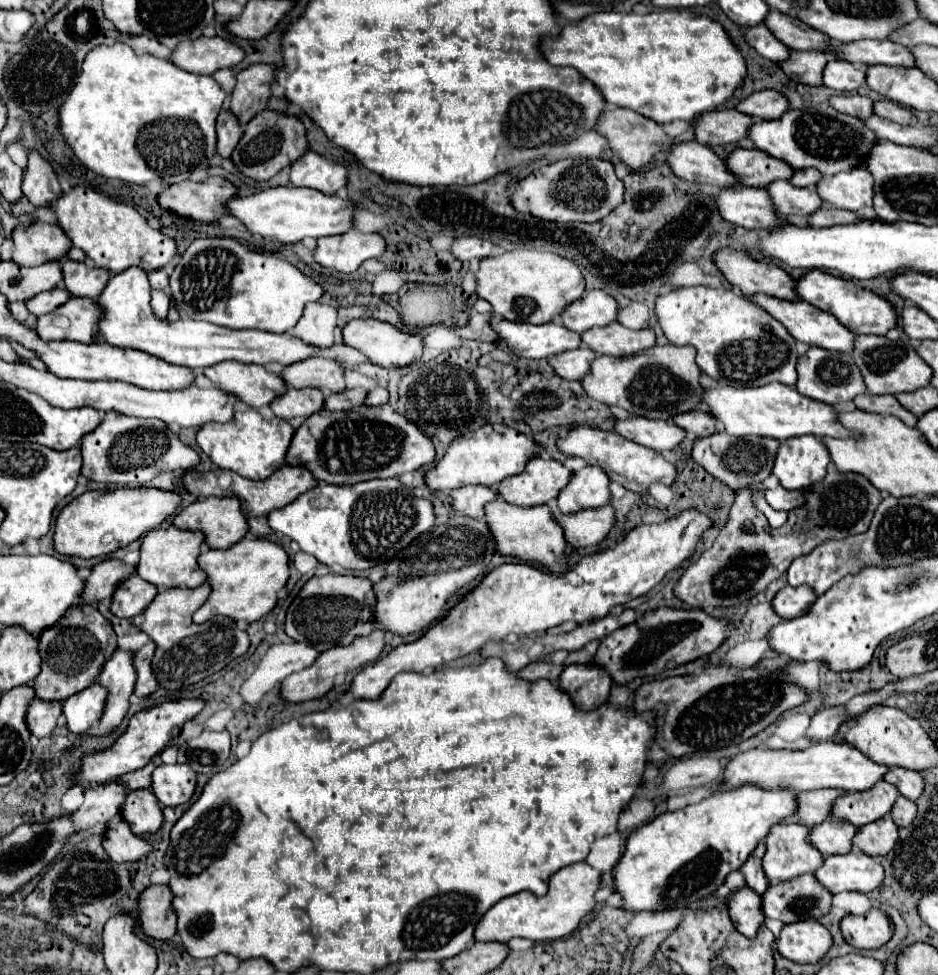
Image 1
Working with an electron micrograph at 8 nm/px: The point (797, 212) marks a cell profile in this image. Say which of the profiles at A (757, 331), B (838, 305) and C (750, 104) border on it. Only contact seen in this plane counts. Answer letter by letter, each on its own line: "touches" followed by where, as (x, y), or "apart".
A: apart
B: apart
C: apart

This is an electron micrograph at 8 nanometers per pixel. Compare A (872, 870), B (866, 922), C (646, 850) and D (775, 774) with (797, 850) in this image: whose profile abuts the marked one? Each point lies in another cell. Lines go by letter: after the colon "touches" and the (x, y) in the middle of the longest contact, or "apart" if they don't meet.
A: touches (820, 865)
B: apart
C: touches (770, 830)
D: apart

